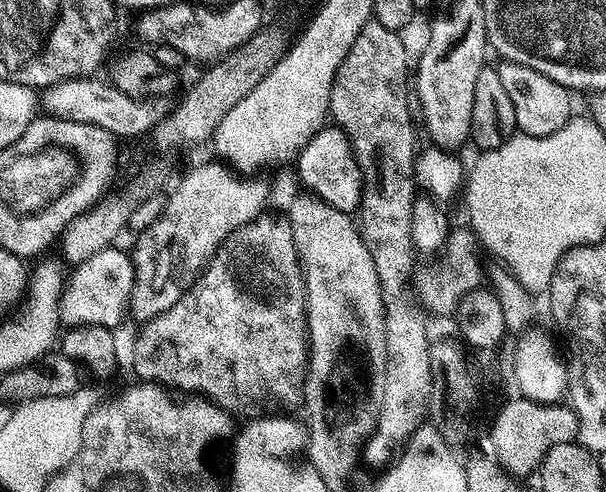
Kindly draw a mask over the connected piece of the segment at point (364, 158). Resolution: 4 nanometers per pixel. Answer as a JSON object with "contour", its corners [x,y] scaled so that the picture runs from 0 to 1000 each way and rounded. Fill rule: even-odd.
{"contour":[[[617,39],[607,43],[604,55],[591,63],[591,79],[584,79],[584,96],[578,96],[578,112],[564,120],[564,136],[558,136],[551,152],[551,177],[545,185],[541,220],[546,244],[579,287],[594,356],[601,364],[601,386],[594,398],[591,427],[591,467],[604,502],[609,504],[611,518],[616,520],[634,610],[634,795],[620,872],[602,898],[597,923],[601,945],[634,945],[632,949],[645,947],[662,927],[660,911],[678,892],[680,878],[698,856],[701,862],[708,846],[706,815],[713,807],[710,713],[706,711],[710,683],[706,685],[706,669],[700,663],[701,638],[677,593],[677,557],[682,553],[680,514],[683,516],[683,492],[678,486],[678,429],[682,411],[690,402],[690,370],[685,362],[690,293],[686,295],[686,262],[680,256],[683,222],[682,215],[680,222],[673,215],[673,197],[677,205],[673,100],[660,75],[665,73],[655,61],[630,55],[630,47]]]}

